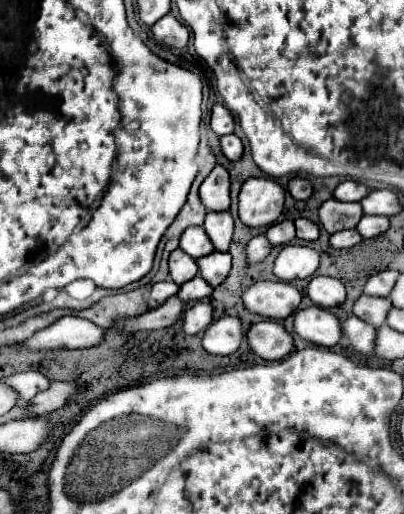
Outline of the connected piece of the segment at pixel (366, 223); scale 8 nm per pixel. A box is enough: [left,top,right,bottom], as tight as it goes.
[356,216,388,238]

